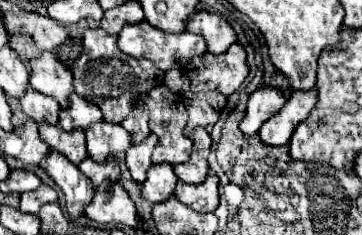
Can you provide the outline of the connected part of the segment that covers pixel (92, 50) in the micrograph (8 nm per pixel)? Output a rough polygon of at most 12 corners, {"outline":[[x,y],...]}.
{"outline":[[86,29],[74,91],[120,123],[164,73]]}

